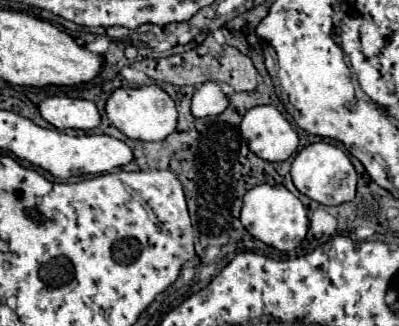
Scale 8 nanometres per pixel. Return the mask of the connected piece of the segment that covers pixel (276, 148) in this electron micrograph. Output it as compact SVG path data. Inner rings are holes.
M259 105L245 113L241 135L249 149L265 161L285 161L299 145L299 137L291 123L271 105Z

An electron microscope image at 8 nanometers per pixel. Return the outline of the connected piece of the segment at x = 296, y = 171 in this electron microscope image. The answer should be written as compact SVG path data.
M313 143L303 147L293 159L291 179L299 189L299 193L307 195L309 199L321 205L341 205L355 197L355 185L357 185L355 167L351 165L347 153L343 153L339 147L331 143Z

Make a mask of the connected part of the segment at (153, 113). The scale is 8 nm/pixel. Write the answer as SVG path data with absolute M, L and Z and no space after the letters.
M147 85L147 87L137 87L137 89L127 89L127 87L115 89L113 95L107 99L105 113L109 121L123 135L127 135L129 139L137 139L137 141L163 141L177 127L175 103L157 85Z

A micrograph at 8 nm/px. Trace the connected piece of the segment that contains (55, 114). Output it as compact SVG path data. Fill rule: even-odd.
M47 97L39 111L45 121L49 121L57 129L95 129L101 123L101 115L97 105L85 99L71 97Z

